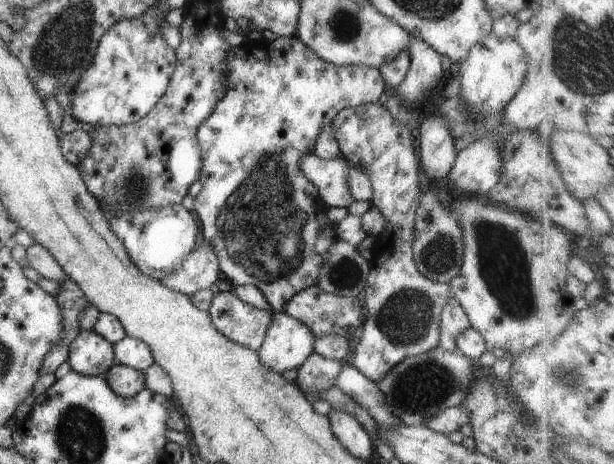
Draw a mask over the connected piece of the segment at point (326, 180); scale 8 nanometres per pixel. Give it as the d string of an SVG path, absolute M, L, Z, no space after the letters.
M312 152L300 159L299 167L319 190L323 205L348 208L355 201L348 186L349 164L343 156L324 160Z

